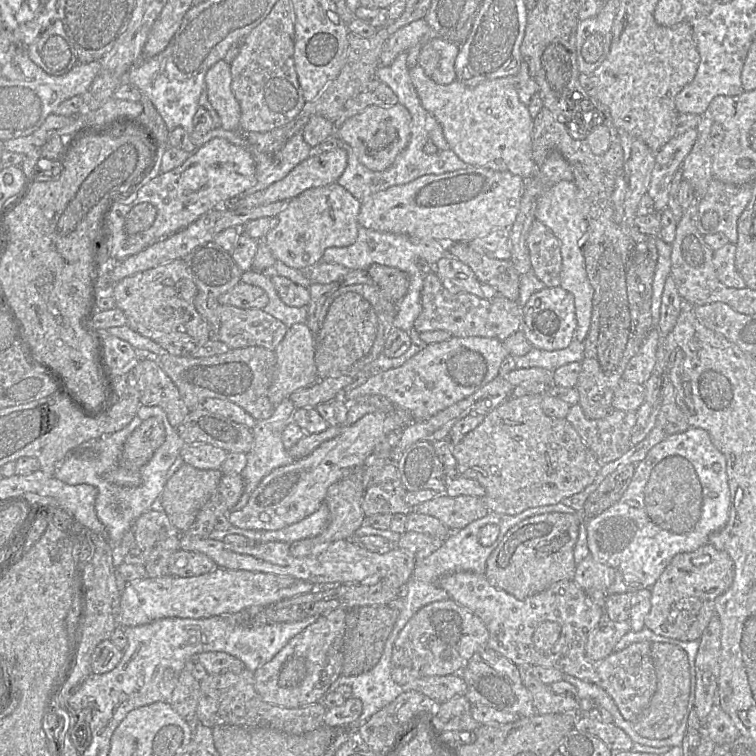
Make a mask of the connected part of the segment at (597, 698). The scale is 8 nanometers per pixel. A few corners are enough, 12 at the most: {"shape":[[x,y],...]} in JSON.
{"shape":[[569,674],[562,679],[575,686],[577,699],[592,699],[611,714],[614,724],[634,743],[650,746],[632,722],[623,718],[604,689]]}

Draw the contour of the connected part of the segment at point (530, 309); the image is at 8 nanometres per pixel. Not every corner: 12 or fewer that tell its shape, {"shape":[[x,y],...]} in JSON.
{"shape":[[561,286],[522,306],[534,348],[568,347],[577,327],[575,299]]}

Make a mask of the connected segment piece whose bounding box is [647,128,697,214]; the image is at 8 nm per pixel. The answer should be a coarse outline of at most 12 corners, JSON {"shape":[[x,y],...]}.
{"shape":[[673,136],[655,154],[647,194],[660,214],[697,139]]}

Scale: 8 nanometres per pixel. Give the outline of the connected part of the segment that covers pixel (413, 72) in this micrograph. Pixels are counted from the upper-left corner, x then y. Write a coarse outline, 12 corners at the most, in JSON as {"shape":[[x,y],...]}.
{"shape":[[409,76],[469,166],[525,180],[533,118],[514,76],[439,85]]}

